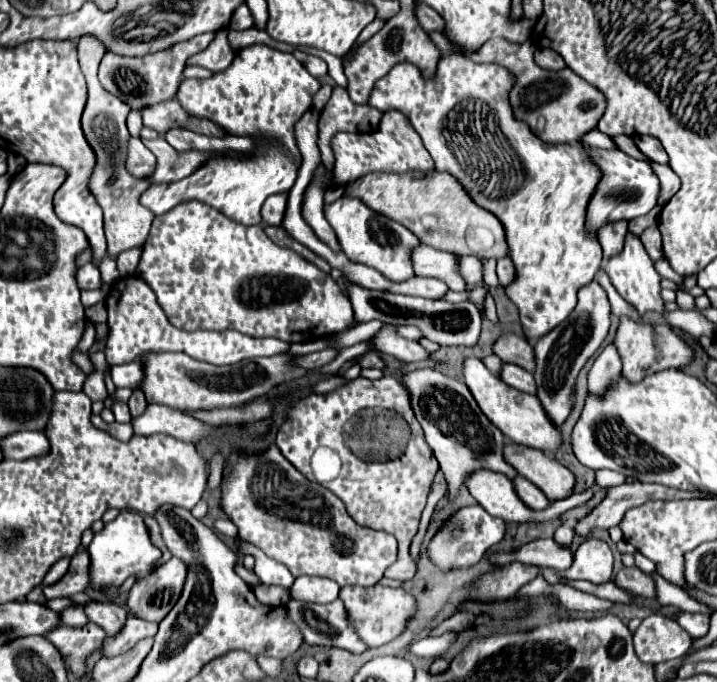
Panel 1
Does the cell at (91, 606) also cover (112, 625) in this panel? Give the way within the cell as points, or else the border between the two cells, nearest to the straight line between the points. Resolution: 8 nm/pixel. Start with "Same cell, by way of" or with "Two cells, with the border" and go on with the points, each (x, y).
Same cell, by way of (107, 613)

